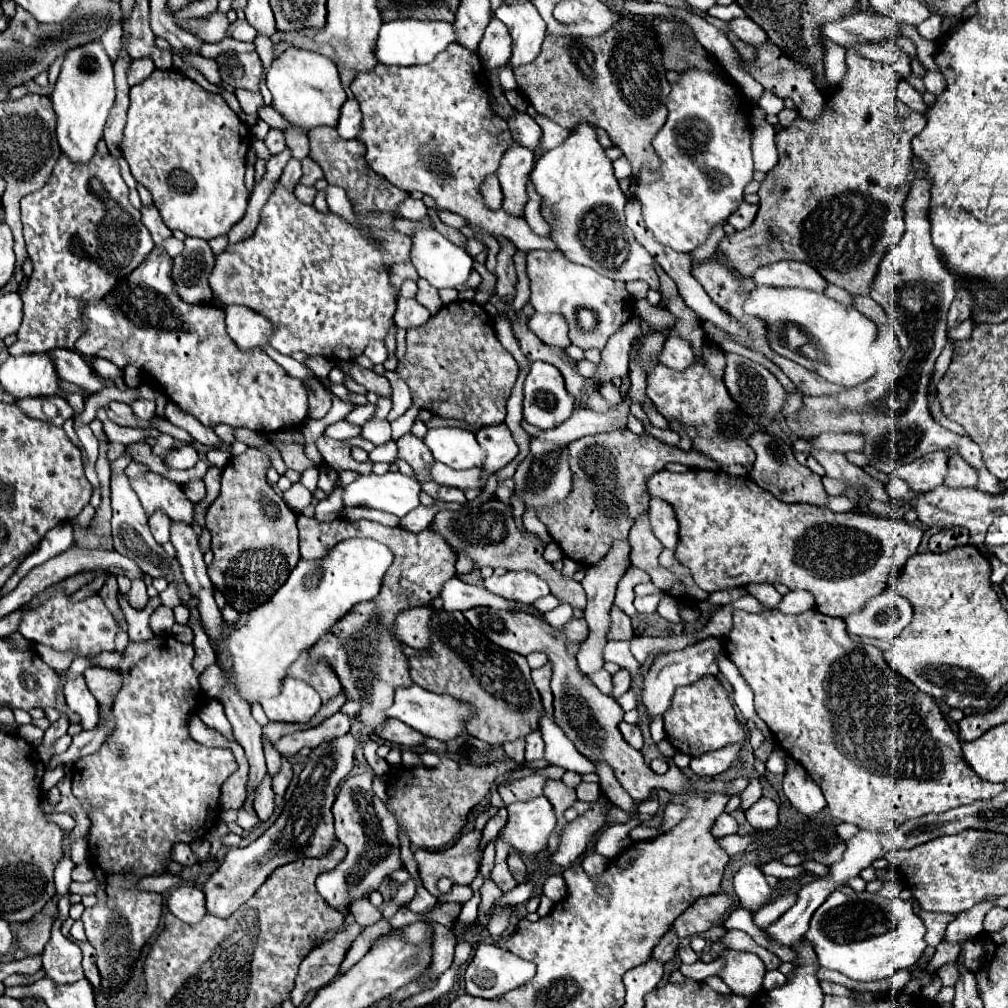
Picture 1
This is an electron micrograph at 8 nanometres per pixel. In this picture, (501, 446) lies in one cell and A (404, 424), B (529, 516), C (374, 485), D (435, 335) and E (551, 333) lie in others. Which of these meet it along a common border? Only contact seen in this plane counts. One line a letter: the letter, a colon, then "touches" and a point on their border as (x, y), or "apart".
A: apart
B: apart
C: apart
D: touches (489, 425)
E: apart

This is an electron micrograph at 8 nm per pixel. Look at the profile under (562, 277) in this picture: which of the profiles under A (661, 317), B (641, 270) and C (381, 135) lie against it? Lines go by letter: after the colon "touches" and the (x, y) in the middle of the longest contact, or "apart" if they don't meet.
A: touches (634, 307)
B: touches (590, 267)
C: touches (542, 249)

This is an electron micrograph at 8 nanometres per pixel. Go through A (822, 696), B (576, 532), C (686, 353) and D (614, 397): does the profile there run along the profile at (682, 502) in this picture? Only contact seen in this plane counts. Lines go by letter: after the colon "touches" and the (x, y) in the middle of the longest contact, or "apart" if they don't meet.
A: touches (828, 614)
B: touches (647, 479)
C: apart
D: apart

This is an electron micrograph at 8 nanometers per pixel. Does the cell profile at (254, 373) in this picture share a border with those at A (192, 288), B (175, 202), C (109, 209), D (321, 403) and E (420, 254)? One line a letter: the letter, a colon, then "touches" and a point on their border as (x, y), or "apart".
A: touches (179, 293)
B: touches (162, 218)
C: touches (119, 281)
D: touches (306, 397)
E: apart

